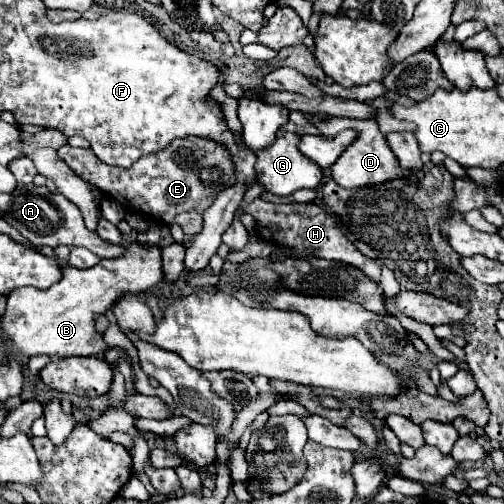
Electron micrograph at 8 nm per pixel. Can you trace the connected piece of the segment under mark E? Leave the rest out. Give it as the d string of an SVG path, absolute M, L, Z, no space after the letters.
M194 136L174 140L164 150L140 158L130 168L108 166L92 150L72 148L68 144L58 150L58 156L82 180L100 188L124 208L150 214L156 220L176 220L186 236L194 236L202 230L202 214L214 202L216 194L236 184L230 152L212 140Z

